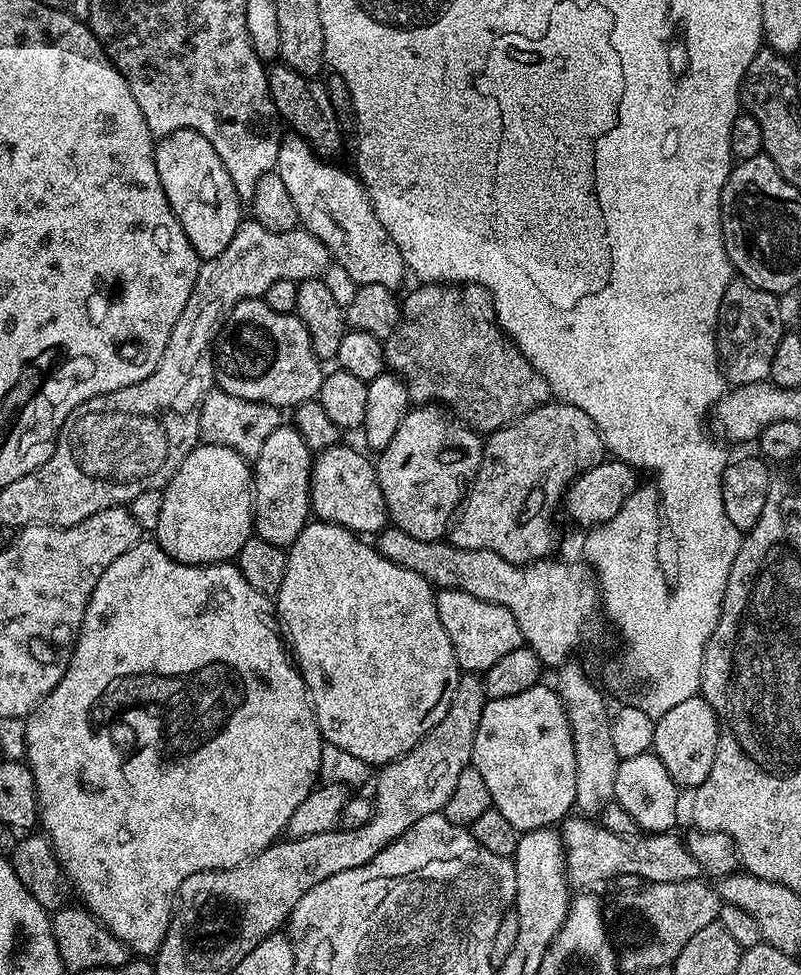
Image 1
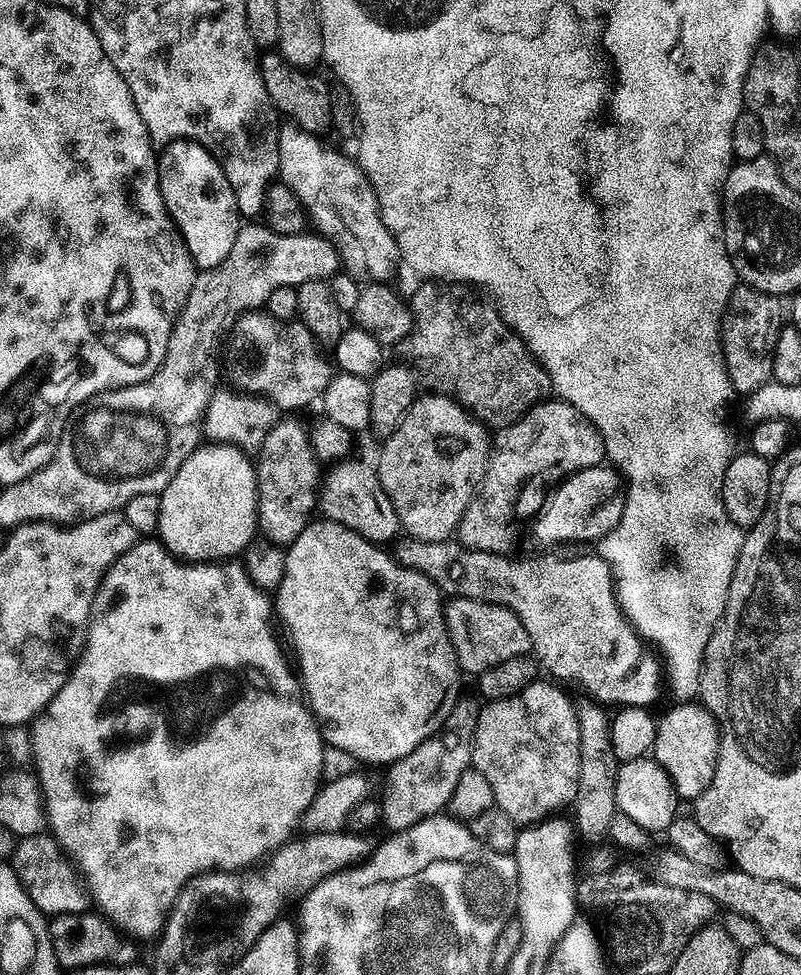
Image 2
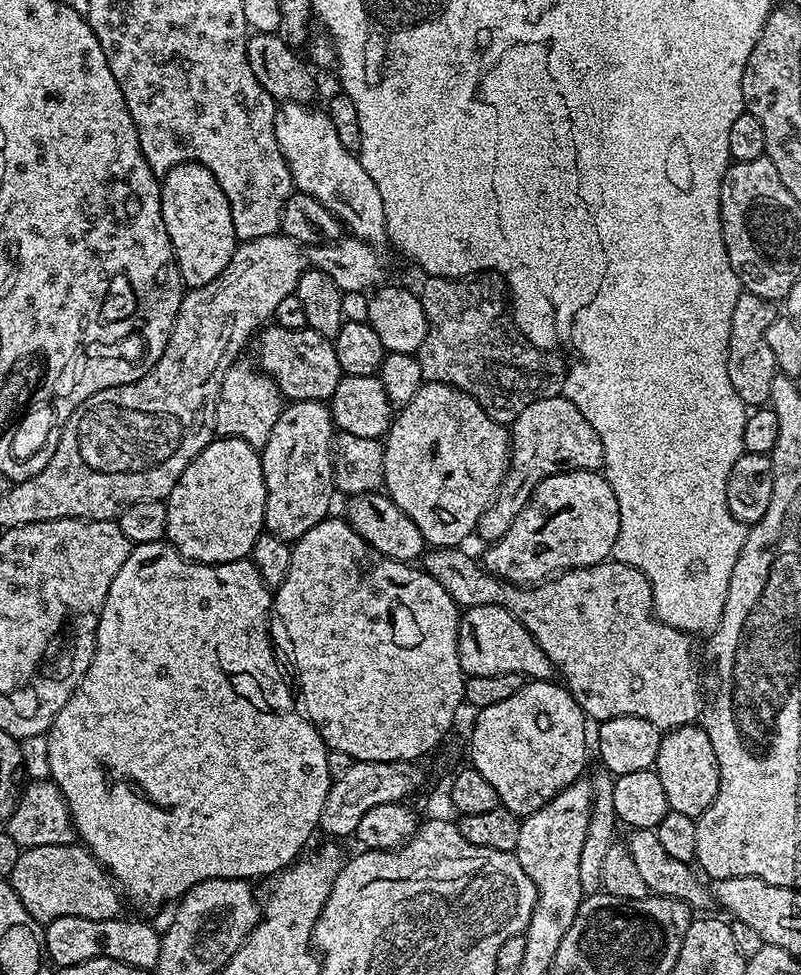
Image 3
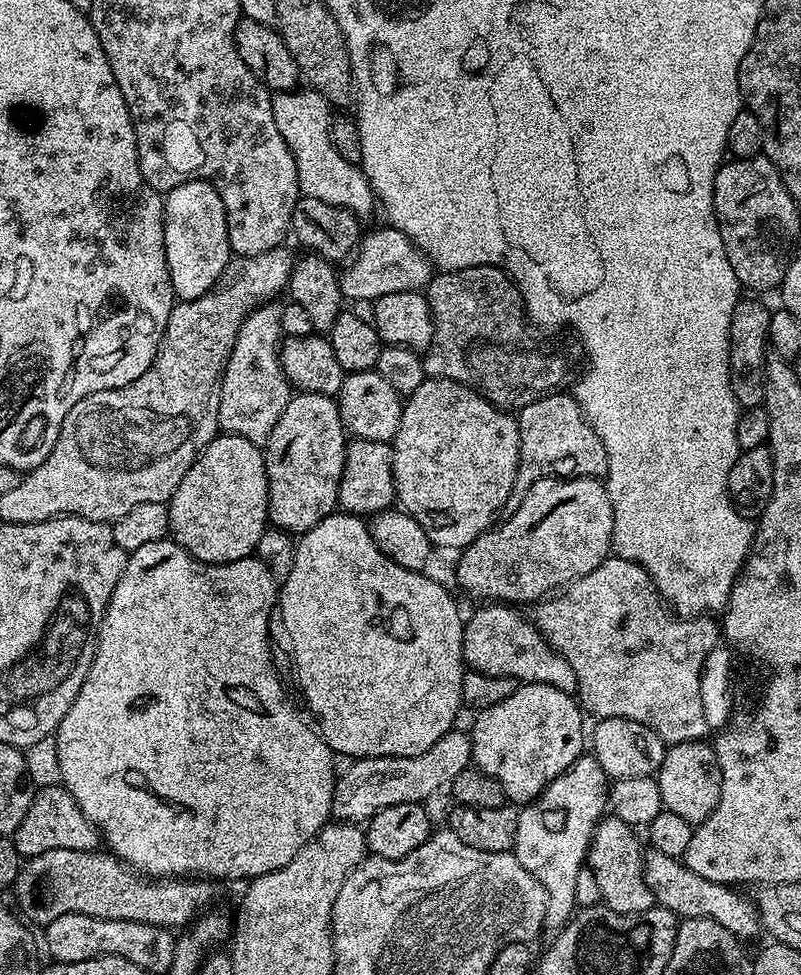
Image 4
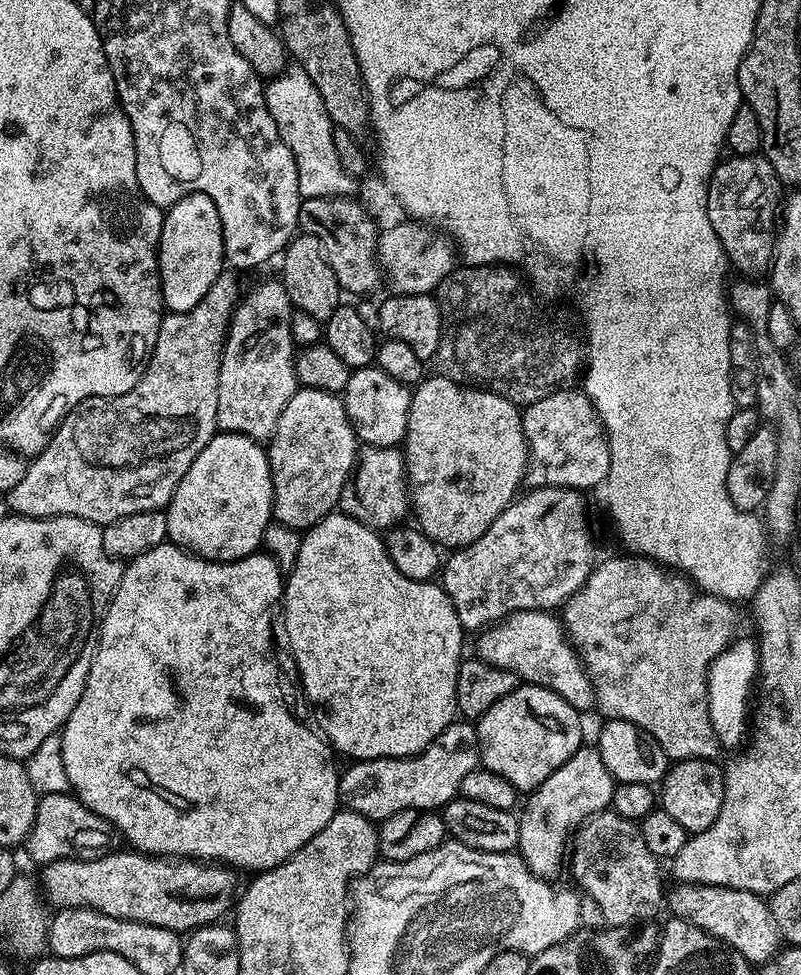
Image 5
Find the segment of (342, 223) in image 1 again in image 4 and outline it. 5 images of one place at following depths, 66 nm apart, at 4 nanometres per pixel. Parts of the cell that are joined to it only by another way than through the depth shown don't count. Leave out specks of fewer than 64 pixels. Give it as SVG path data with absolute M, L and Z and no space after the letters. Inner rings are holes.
M315 90L300 91L275 93L272 96L272 113L278 134L282 134L290 154L294 154L301 193L321 199L330 206L342 207L357 218L370 215L372 207L377 207L378 197L363 171L357 165L346 162L346 158L334 150L334 142L330 138L333 113L328 101Z

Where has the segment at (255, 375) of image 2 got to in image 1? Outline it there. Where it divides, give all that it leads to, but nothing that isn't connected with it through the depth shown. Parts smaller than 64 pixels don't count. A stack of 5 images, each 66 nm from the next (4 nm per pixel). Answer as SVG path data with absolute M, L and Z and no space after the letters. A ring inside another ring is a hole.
M260 298L243 300L232 307L232 313L224 321L224 327L214 341L214 363L214 380L219 391L234 398L273 404L281 410L294 410L302 402L317 399L326 375L325 365L314 354L306 326L302 326L295 314L278 314L278 310L270 310L270 306L266 306Z

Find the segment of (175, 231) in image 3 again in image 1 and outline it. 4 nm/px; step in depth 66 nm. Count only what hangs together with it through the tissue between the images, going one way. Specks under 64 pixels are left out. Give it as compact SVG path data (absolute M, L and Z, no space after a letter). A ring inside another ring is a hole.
M176 130L169 136L161 136L155 149L158 178L170 202L170 210L174 210L182 230L186 230L186 238L190 238L190 246L194 246L201 261L212 260L218 254L222 254L226 246L230 246L230 238L234 238L242 223L242 201L234 190L234 182L230 182L230 174L226 174L226 166L222 166L222 158L218 158L214 146L210 146L210 142L206 142L206 138L202 138L202 134L194 130Z

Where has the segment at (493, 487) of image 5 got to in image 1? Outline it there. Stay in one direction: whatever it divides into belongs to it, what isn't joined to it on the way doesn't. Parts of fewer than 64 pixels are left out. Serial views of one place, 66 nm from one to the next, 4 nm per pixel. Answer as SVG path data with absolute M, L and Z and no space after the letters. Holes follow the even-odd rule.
M422 404L412 406L404 413L401 422L398 424L398 430L394 433L394 438L390 439L390 444L378 452L378 457L375 461L376 477L382 486L382 494L386 498L386 506L388 507L389 521L395 527L406 530L406 534L410 534L414 538L422 538L423 540L444 540L446 533L449 531L450 525L453 523L454 517L457 515L458 509L461 507L462 501L466 496L466 489L471 485L476 478L476 472L480 468L480 463L484 457L484 440L481 433L476 429L468 427L467 424L459 419L453 418L441 405L438 404Z

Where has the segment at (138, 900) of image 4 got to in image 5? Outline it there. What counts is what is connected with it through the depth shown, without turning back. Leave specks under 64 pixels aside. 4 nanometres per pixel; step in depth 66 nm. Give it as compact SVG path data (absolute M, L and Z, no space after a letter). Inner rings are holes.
M113 850L93 860L54 860L43 865L39 869L40 880L38 879L38 888L43 899L49 905L52 903L56 910L89 908L102 914L110 914L110 918L162 926L177 934L188 934L205 924L217 923L223 917L220 915L228 907L229 911L237 899L237 873L231 867L221 866L216 862L197 862L192 858L157 858L135 850L127 851Z

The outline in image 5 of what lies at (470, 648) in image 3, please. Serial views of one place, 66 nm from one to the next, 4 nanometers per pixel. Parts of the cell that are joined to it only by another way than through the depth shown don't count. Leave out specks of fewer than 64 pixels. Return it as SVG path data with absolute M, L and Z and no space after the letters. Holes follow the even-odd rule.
M551 611L546 612L511 612L509 616L505 616L503 619L500 619L498 621L495 621L491 624L489 624L486 628L483 629L479 633L480 636L476 640L476 652L475 655L479 657L479 659L484 660L486 663L488 663L490 666L498 666L502 670L510 670L515 674L515 676L520 677L521 681L530 683L530 684L541 684L544 688L549 688L550 690L554 690L554 694L558 694L561 696L563 700L566 702L570 702L570 706L574 706L576 708L576 711L584 714L587 713L586 710L589 707L590 709L593 707L594 704L594 693L592 690L592 682L588 679L588 673L584 671L584 663L580 661L580 655L576 652L575 648L572 647L565 630L563 628L563 625L561 624L561 621L559 619L556 620Z

